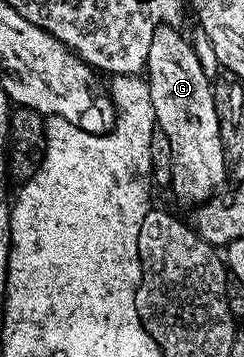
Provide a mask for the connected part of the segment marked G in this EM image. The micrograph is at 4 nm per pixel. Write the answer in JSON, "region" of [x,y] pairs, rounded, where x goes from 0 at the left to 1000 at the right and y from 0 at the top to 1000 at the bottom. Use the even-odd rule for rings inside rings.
{"region":[[[697,67],[648,76],[623,106],[623,134],[607,140],[594,204],[607,210],[607,258],[623,269],[615,300],[631,305],[631,336],[643,361],[689,381],[705,403],[705,532],[717,532],[762,566],[824,571],[865,552],[914,518],[926,499],[934,445],[906,409],[902,370],[889,359],[885,303],[873,300],[869,224],[836,207],[803,146],[783,129],[775,104],[746,106],[746,95]]]}

